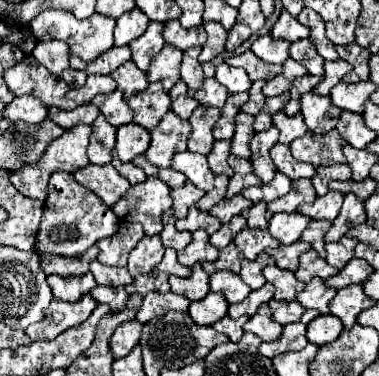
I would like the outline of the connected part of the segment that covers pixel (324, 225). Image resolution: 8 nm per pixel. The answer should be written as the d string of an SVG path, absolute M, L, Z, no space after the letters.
M310 220L310 224L306 226L306 230L302 232L300 240L308 242L318 252L318 256L324 258L326 256L324 234L330 230L330 226L332 226L332 222L328 222L328 220Z

